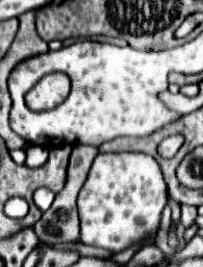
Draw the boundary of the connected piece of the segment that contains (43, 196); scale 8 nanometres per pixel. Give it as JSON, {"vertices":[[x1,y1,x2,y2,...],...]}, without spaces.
{"vertices":[[39,188,39,190,33,194,33,200,35,200,35,204,39,206,41,212,45,212,45,210,51,206,53,198,55,198,55,194,53,194,51,190,47,190,47,188]]}

